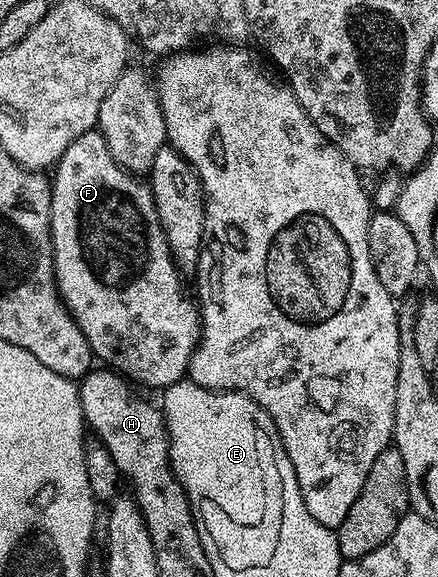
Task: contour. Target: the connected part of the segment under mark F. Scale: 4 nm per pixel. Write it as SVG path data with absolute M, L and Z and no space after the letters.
M93 130L74 138L70 146L62 154L62 158L54 165L56 176L52 181L52 267L56 274L56 289L60 291L60 298L68 307L68 313L76 319L76 325L88 340L93 357L101 365L115 370L129 381L137 380L140 384L149 384L152 388L163 390L171 384L188 376L188 363L191 362L196 346L200 343L200 309L195 299L188 300L186 293L180 289L182 273L177 268L170 246L166 242L166 234L158 216L158 206L154 204L154 194L147 183L144 184L139 175L125 172L122 165L110 154L110 146L99 130Z

